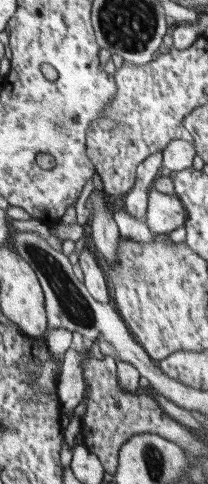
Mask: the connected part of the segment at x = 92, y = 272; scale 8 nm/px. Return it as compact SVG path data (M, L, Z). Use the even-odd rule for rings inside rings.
M84 248L78 254L78 262L84 274L84 285L91 296L103 304L109 303L112 298L109 296L107 280L105 280L105 275L103 275L103 270L97 262L95 254Z

